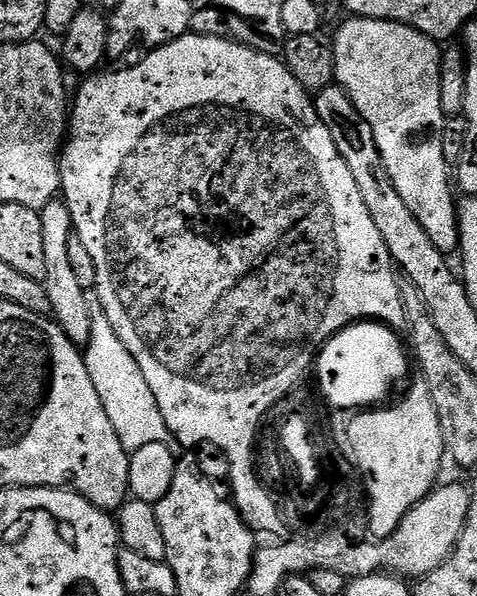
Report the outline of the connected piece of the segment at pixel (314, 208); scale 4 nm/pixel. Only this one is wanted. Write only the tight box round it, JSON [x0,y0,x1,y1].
[61,33,405,536]

